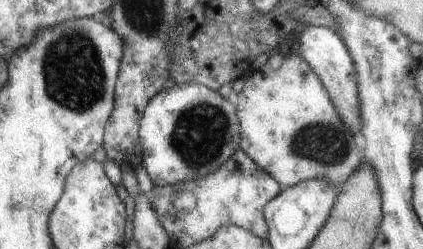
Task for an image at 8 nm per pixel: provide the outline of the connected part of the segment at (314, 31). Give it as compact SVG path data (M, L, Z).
M307 25L300 33L300 55L321 79L337 114L342 118L343 124L354 135L359 135L361 123L359 122L355 67L344 40L336 30L322 25Z

